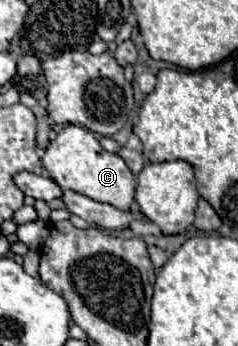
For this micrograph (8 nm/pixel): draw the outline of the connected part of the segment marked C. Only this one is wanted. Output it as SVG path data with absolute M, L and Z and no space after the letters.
M67 125L55 137L55 141L47 145L47 151L43 155L43 167L61 189L77 191L99 203L109 203L113 207L119 207L121 211L127 211L133 203L137 189L135 175L129 171L129 167L119 155L105 151L99 145L97 137L81 125Z

